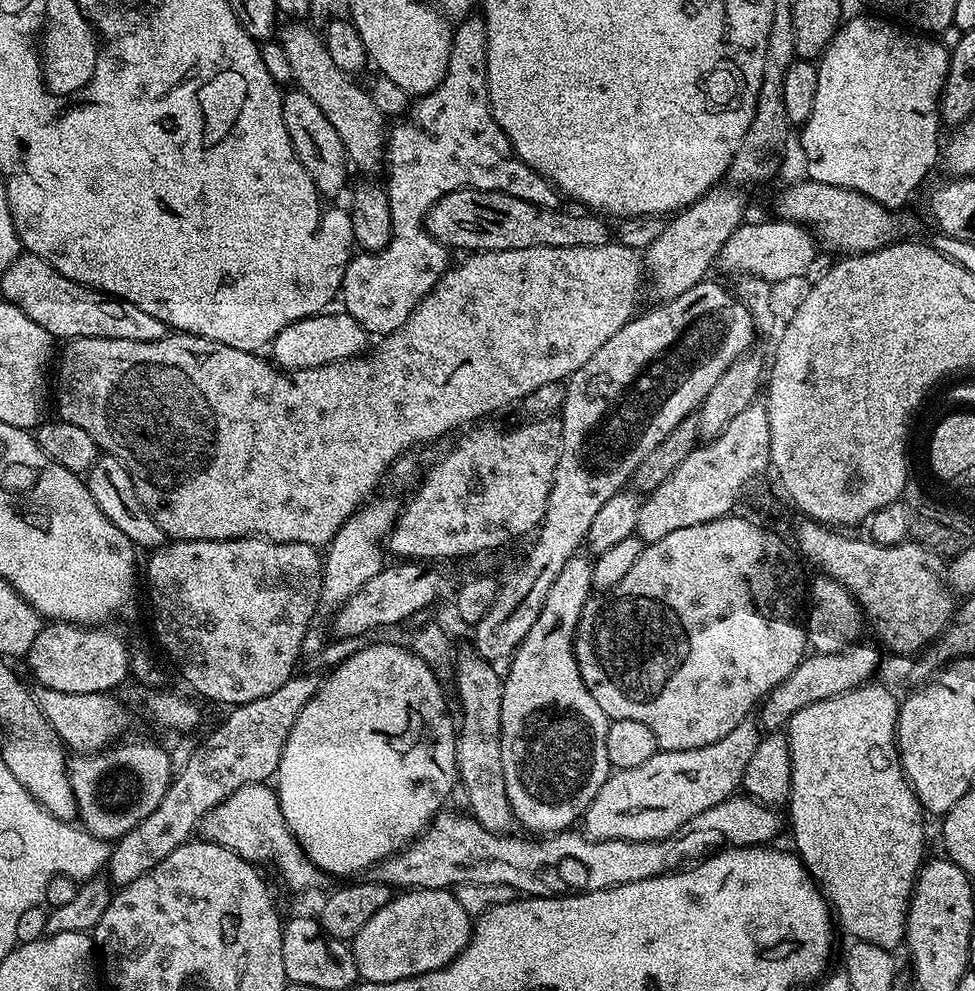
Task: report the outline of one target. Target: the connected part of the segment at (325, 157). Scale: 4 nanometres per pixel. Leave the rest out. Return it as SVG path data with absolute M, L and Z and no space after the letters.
M299 90L285 91L282 96L282 122L286 122L286 134L290 134L290 142L294 146L297 158L306 166L310 178L314 182L321 197L336 196L344 188L348 180L350 161L344 152L342 138L338 138L338 130L330 126L330 118L322 114L322 106L310 98L310 94Z

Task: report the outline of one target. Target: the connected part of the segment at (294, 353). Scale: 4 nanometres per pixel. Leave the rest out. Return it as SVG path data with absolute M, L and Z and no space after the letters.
M343 310L332 311L325 311L319 316L307 316L294 321L290 326L286 326L272 339L271 359L279 367L291 370L293 368L313 368L361 355L369 347L370 334L347 312Z

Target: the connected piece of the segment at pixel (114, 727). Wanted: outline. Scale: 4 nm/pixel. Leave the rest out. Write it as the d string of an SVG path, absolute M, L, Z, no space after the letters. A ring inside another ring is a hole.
M41 687L35 693L36 704L52 729L73 753L102 752L125 735L132 716L128 708L112 692L98 694L66 694L62 690ZM73 748L73 749L72 749Z

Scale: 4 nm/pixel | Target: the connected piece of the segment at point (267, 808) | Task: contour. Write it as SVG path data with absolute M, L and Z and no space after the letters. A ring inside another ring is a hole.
M267 783L247 784L234 790L234 794L230 794L230 798L218 802L218 806L214 806L205 814L204 819L200 821L198 832L203 839L210 843L226 846L226 850L234 850L234 854L238 854L243 860L249 860L257 866L269 864L270 867L276 868L277 874L284 879L285 886L293 888L296 892L304 892L307 888L316 888L320 883L325 883L324 873L318 866L314 866L314 862L310 862L310 858L294 838L290 826L286 826L286 818L282 818L280 800Z

